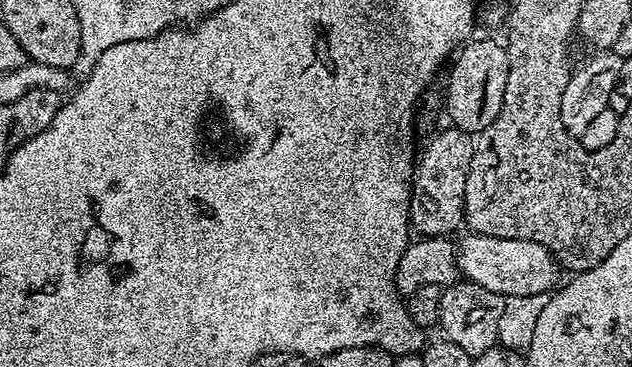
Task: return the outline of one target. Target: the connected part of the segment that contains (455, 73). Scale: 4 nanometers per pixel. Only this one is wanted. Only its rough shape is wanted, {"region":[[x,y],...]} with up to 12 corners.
{"region":[[467,42],[448,73],[444,109],[463,133],[502,111],[508,50]]}

